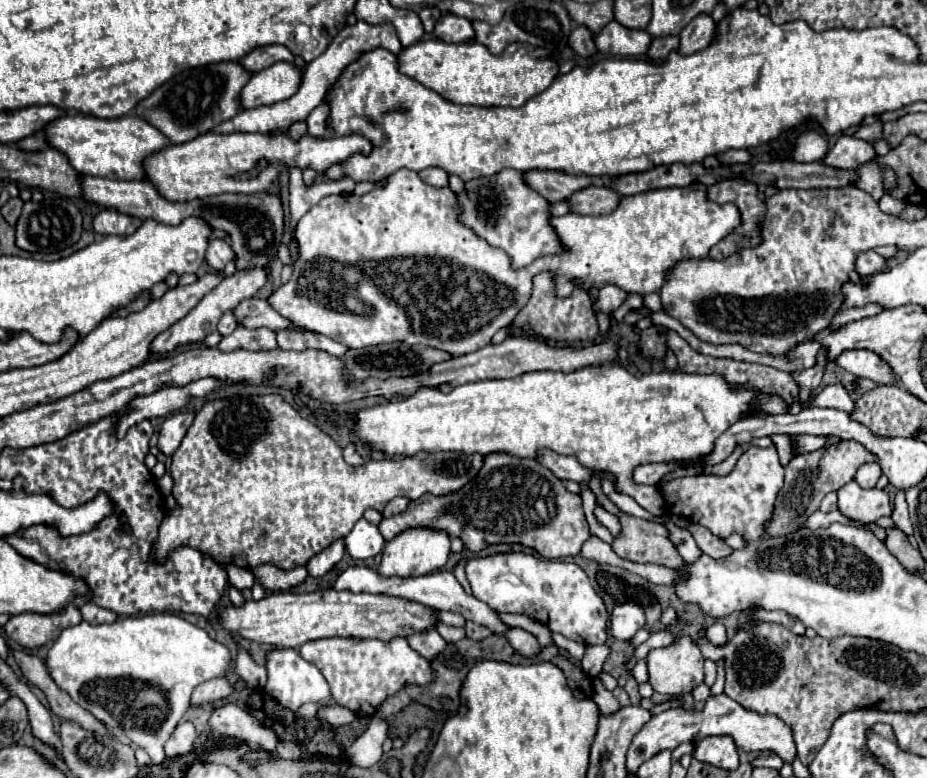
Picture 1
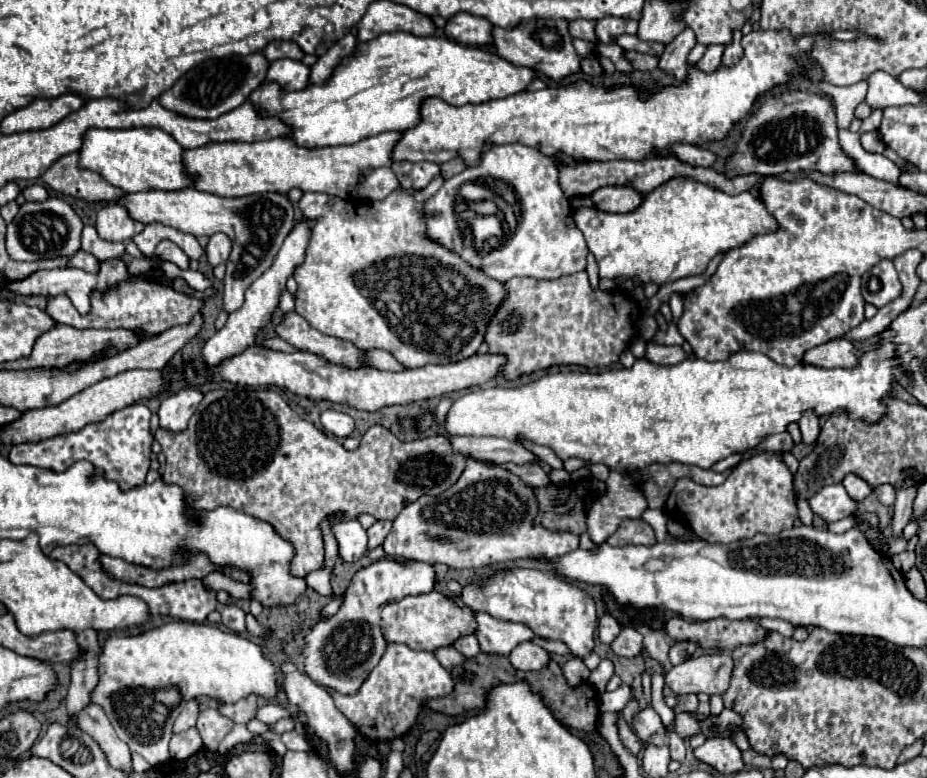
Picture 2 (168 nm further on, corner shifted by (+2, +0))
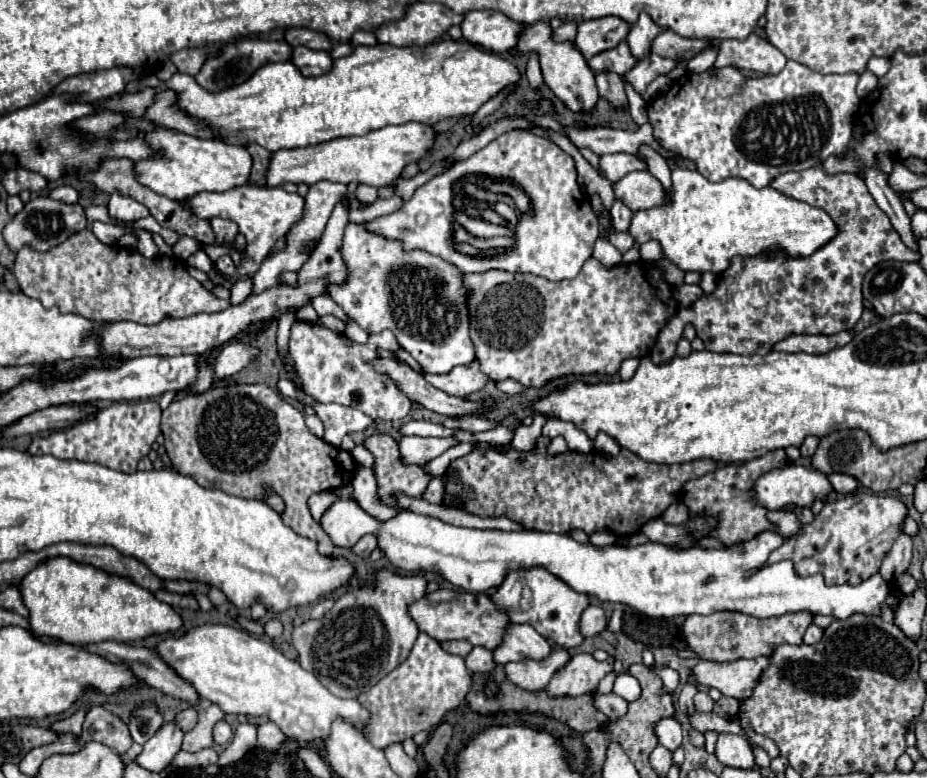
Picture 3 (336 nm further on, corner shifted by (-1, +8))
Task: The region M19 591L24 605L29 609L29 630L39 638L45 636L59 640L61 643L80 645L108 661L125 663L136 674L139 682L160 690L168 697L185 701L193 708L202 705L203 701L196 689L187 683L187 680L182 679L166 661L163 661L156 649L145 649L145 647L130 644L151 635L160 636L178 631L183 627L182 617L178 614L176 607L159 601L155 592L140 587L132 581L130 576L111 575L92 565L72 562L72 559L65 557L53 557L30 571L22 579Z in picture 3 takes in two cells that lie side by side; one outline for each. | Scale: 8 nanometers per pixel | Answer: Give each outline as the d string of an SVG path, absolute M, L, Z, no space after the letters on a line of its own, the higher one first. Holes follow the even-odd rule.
M53 557L40 563L22 579L19 591L24 605L29 609L29 630L39 638L54 638L61 643L83 646L112 641L130 644L151 635L160 636L178 631L183 627L182 617L176 607L159 601L155 592L140 587L130 576L111 575L92 565L72 562L72 559L65 557Z
M104 641L103 643L83 645L84 649L92 653L96 653L113 661L113 663L125 663L130 666L133 673L138 677L139 682L143 682L146 685L160 690L164 695L172 697L173 699L179 699L179 701L185 701L189 706L195 708L202 705L203 701L200 698L200 694L196 692L196 689L187 680L182 679L166 661L160 658L157 650L145 649L145 647L135 646L132 644L116 643L112 641Z

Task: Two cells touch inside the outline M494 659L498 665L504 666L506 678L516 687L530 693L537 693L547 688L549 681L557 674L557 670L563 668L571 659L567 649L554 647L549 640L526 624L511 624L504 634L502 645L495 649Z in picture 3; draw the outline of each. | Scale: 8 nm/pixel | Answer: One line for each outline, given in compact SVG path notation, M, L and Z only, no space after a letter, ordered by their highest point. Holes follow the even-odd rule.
M511 624L504 634L502 645L495 649L494 659L498 665L511 662L543 662L553 651L554 645L526 624Z
M557 646L549 657L543 662L511 662L504 665L506 678L514 683L516 687L530 693L537 693L547 688L549 681L557 674L557 670L563 668L567 661L571 659L567 649Z

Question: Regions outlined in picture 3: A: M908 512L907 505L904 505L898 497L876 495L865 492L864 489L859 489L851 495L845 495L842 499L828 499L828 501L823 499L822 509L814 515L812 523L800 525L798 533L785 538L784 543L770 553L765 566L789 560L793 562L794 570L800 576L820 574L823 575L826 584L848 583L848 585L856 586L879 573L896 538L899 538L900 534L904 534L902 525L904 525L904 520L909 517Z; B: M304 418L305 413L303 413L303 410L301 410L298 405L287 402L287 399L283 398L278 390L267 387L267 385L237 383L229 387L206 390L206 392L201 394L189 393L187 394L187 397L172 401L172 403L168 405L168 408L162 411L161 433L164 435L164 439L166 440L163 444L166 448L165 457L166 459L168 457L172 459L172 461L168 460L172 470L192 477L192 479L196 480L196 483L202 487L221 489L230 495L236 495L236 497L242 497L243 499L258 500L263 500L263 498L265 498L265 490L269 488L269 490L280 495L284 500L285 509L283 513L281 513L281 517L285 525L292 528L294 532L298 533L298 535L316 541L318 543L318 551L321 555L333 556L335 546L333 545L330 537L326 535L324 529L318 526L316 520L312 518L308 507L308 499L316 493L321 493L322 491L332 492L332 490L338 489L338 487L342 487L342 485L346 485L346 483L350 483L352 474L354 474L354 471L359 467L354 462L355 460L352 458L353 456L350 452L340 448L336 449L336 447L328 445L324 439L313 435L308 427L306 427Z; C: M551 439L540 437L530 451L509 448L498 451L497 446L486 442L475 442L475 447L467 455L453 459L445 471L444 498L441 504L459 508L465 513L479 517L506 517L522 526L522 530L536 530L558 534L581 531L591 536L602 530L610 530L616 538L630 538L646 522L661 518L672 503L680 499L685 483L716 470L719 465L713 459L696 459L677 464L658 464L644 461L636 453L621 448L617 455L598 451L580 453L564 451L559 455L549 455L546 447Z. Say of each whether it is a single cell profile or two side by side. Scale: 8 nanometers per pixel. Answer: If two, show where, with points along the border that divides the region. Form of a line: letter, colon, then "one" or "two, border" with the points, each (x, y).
A: one
B: one
C: one

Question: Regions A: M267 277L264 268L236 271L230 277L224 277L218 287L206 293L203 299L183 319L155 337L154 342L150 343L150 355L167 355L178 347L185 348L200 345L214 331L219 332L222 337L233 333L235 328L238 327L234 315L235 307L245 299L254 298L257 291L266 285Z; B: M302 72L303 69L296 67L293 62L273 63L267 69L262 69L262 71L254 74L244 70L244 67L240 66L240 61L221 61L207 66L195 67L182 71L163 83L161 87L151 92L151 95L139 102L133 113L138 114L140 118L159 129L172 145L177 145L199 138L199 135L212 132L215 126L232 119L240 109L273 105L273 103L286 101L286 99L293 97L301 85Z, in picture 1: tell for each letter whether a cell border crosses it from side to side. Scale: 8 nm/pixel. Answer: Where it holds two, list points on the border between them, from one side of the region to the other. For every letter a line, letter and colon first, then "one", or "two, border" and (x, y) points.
A: two, border (233, 310), (227, 310), (220, 317), (216, 330)
B: two, border (252, 74), (240, 90), (238, 100), (242, 108)

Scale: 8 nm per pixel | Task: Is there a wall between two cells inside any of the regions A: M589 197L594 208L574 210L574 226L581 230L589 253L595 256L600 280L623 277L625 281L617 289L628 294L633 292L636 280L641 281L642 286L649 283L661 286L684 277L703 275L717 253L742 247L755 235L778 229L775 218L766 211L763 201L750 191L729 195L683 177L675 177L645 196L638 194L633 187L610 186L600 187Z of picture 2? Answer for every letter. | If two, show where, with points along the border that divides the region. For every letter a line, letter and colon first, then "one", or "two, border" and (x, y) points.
A: two, border (643, 196), (641, 201), (632, 210), (625, 212), (607, 212), (594, 208)

